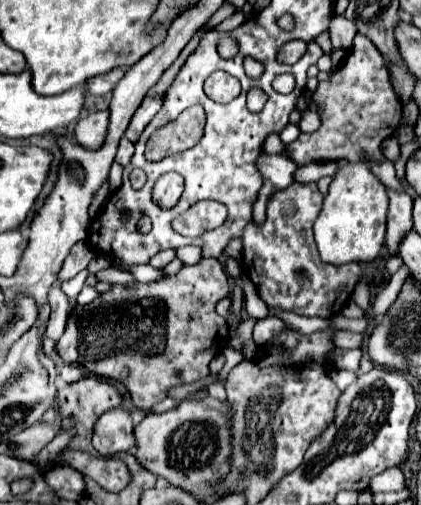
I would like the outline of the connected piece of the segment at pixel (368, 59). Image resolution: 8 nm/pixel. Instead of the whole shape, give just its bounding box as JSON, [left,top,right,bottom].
[287,35,403,191]

